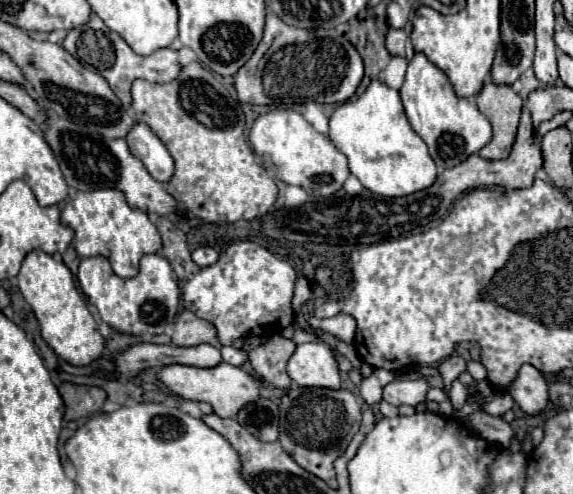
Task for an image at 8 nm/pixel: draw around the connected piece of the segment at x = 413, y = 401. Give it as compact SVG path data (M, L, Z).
M395 379L383 389L383 399L391 405L419 405L425 401L429 383L425 379Z

